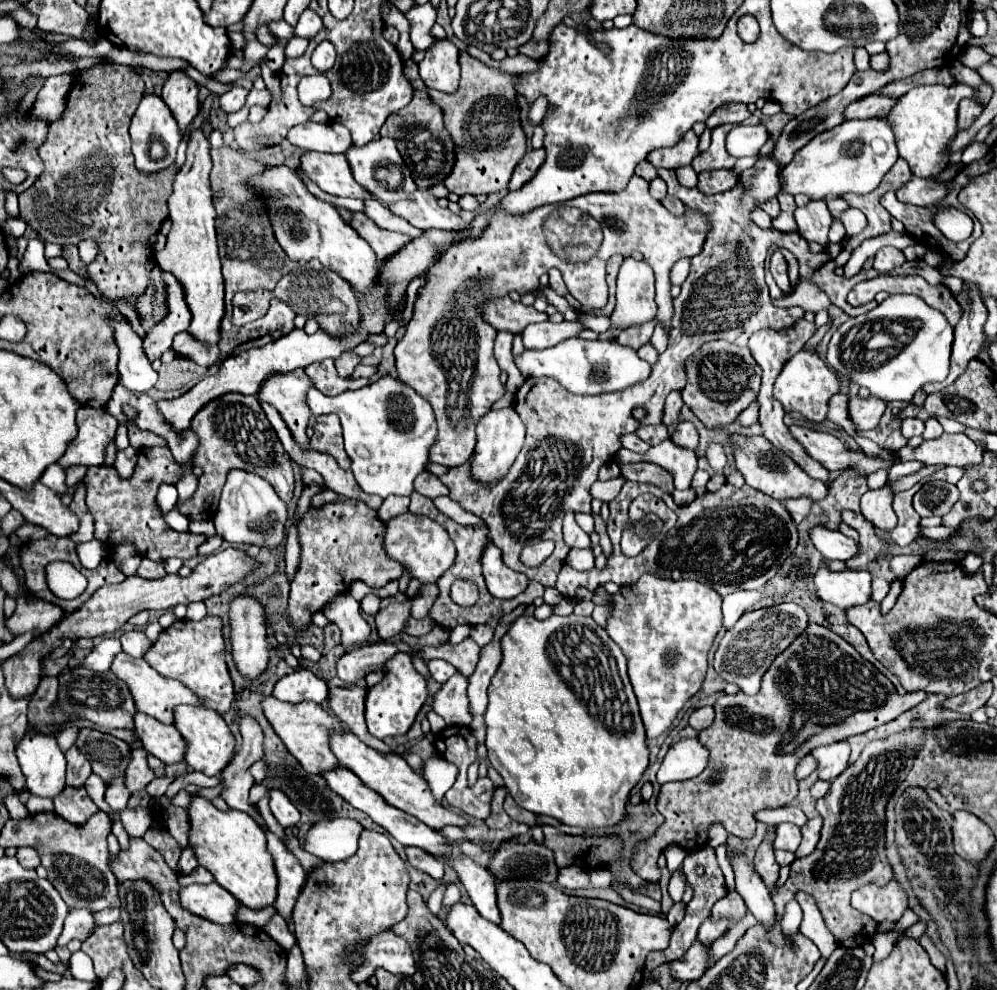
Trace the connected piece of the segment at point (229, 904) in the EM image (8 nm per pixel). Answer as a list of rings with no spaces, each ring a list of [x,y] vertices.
[[[195,883],[181,887],[179,901],[185,911],[209,919],[213,923],[233,923],[235,921],[233,913],[239,907],[233,895],[217,883],[209,883],[209,885]]]

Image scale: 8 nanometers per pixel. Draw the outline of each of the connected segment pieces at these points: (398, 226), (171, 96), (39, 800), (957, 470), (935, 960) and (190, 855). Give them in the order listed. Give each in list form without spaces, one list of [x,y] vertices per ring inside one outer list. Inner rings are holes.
[[[365,201],[365,213],[371,217],[379,227],[387,227],[389,231],[399,231],[409,237],[421,237],[421,231],[411,227],[409,223],[403,223],[403,219],[395,219],[395,215],[387,215],[387,209],[381,201]]]
[[[173,71],[173,73],[169,73],[169,79],[165,81],[161,99],[165,101],[171,115],[175,117],[181,135],[185,135],[187,125],[199,113],[197,83],[193,79],[189,79],[183,71]]]
[[[29,795],[29,799],[27,799],[25,807],[27,807],[29,811],[43,811],[43,809],[53,811],[53,799],[49,799],[49,797],[37,797],[37,795]]]
[[[945,467],[939,471],[939,479],[945,479],[949,483],[957,483],[963,477],[963,469],[961,467]]]
[[[923,935],[921,939],[919,939],[919,943],[923,945],[923,949],[929,953],[929,959],[931,959],[931,963],[939,969],[939,971],[945,971],[945,955],[933,945],[933,941],[931,941],[931,937],[929,935]]]
[[[187,845],[187,847],[183,849],[183,855],[181,855],[179,863],[181,863],[183,873],[191,873],[191,871],[195,871],[195,867],[199,865],[199,861],[197,861],[197,855],[195,855],[195,851],[193,851],[191,845]]]

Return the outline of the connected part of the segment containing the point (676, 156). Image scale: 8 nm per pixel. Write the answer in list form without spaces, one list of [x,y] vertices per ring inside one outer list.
[[[689,131],[677,145],[651,151],[651,155],[647,155],[647,161],[651,161],[657,169],[659,167],[665,167],[665,169],[685,167],[699,155],[697,143],[699,143],[699,137],[693,131]]]

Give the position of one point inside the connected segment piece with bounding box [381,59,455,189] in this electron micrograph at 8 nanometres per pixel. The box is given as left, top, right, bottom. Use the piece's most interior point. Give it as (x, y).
(429, 152)

